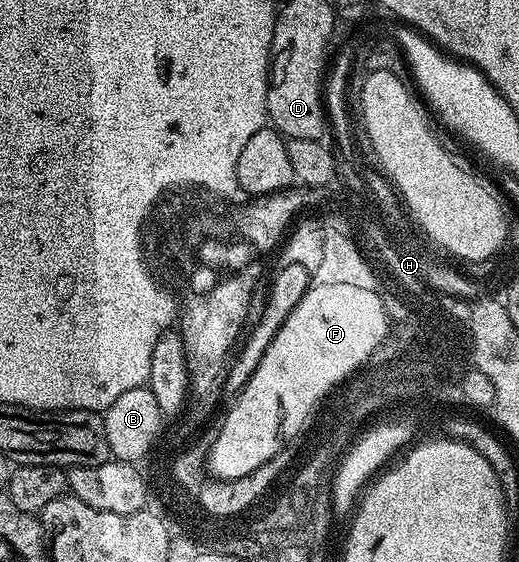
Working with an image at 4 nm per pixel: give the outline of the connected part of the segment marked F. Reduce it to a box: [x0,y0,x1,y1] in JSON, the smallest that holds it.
[206,281,384,480]

